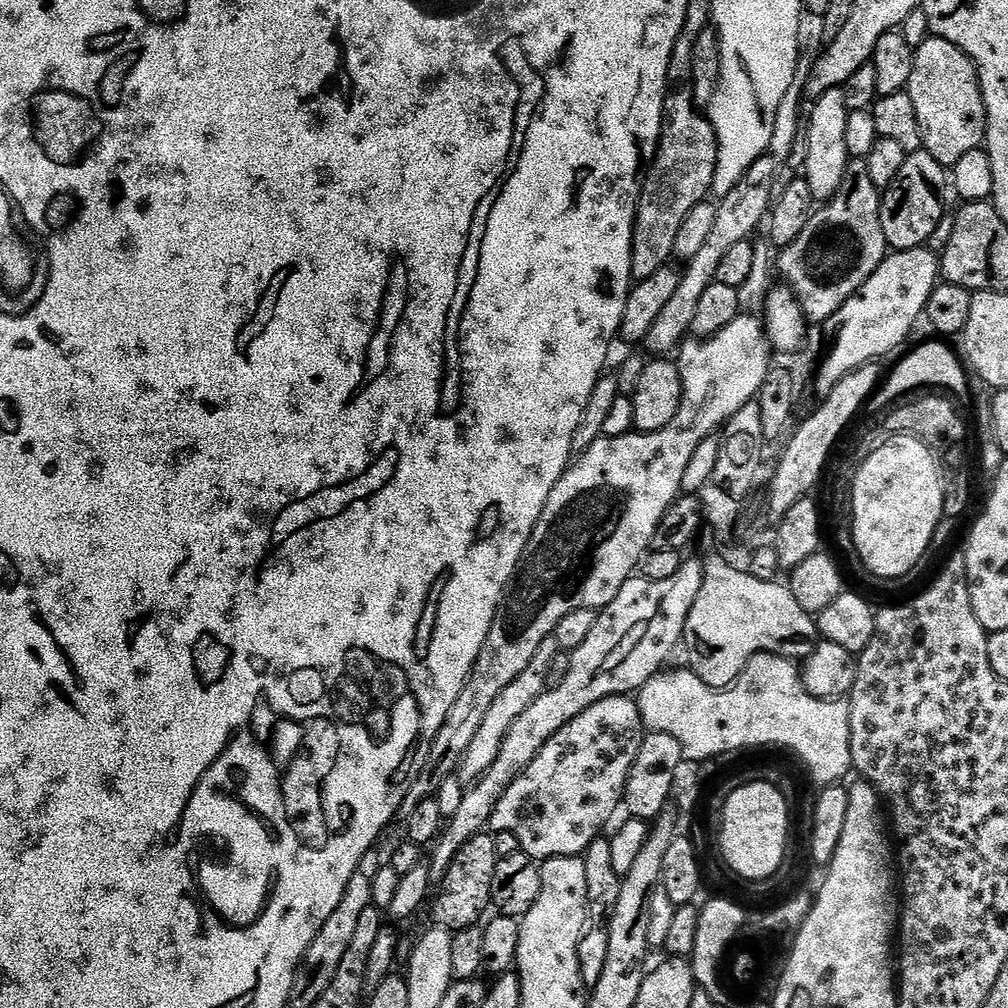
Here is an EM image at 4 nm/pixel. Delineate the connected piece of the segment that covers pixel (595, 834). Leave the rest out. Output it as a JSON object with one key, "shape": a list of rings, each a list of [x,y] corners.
{"shape":[[[631,695],[611,696],[602,702],[594,702],[594,706],[582,710],[578,718],[566,722],[558,734],[550,737],[534,762],[530,762],[530,766],[526,766],[526,770],[514,778],[506,794],[498,798],[498,806],[494,806],[494,814],[488,820],[488,828],[493,833],[514,834],[514,838],[518,838],[520,851],[537,862],[559,856],[583,857],[591,844],[601,839],[603,832],[600,831],[615,814],[616,807],[621,807],[624,787],[640,749],[640,741],[645,735],[640,708]]]}

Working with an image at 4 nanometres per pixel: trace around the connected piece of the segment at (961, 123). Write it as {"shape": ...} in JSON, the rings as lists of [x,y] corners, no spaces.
{"shape":[[[929,35],[928,39],[922,42],[922,46],[914,49],[910,82],[906,91],[914,102],[914,114],[918,114],[918,126],[924,143],[923,151],[929,152],[939,164],[954,165],[958,158],[962,158],[962,154],[970,154],[970,150],[983,145],[986,110],[980,93],[980,79],[974,62],[961,48],[946,42],[941,36]]]}

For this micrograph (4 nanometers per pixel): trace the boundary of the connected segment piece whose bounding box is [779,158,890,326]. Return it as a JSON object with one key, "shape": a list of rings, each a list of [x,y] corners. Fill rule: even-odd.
{"shape":[[[849,159],[848,169],[836,193],[813,211],[810,222],[806,222],[802,229],[802,234],[798,234],[798,238],[794,238],[794,242],[779,253],[780,276],[784,279],[781,281],[796,295],[796,301],[800,303],[804,319],[809,325],[827,325],[828,319],[838,314],[842,306],[846,306],[848,299],[864,285],[870,274],[874,274],[874,270],[878,270],[885,256],[889,255],[886,234],[882,234],[881,199],[881,189],[876,188],[870,178],[867,159]]]}

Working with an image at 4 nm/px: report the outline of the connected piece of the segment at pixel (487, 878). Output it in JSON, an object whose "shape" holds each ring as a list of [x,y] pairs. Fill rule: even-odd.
{"shape":[[[481,834],[470,838],[462,850],[450,862],[446,870],[444,879],[439,881],[440,893],[431,901],[432,916],[437,925],[447,928],[449,932],[455,934],[464,928],[471,928],[477,923],[479,916],[483,914],[492,904],[492,883],[494,882],[494,870],[496,869],[496,847],[492,841],[492,836]]]}

